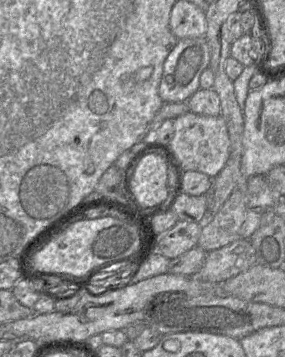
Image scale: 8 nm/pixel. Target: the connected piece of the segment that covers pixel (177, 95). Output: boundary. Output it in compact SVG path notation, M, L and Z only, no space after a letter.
M205 36L178 39L163 65L159 95L164 103L187 101L199 88L202 72L210 64Z

